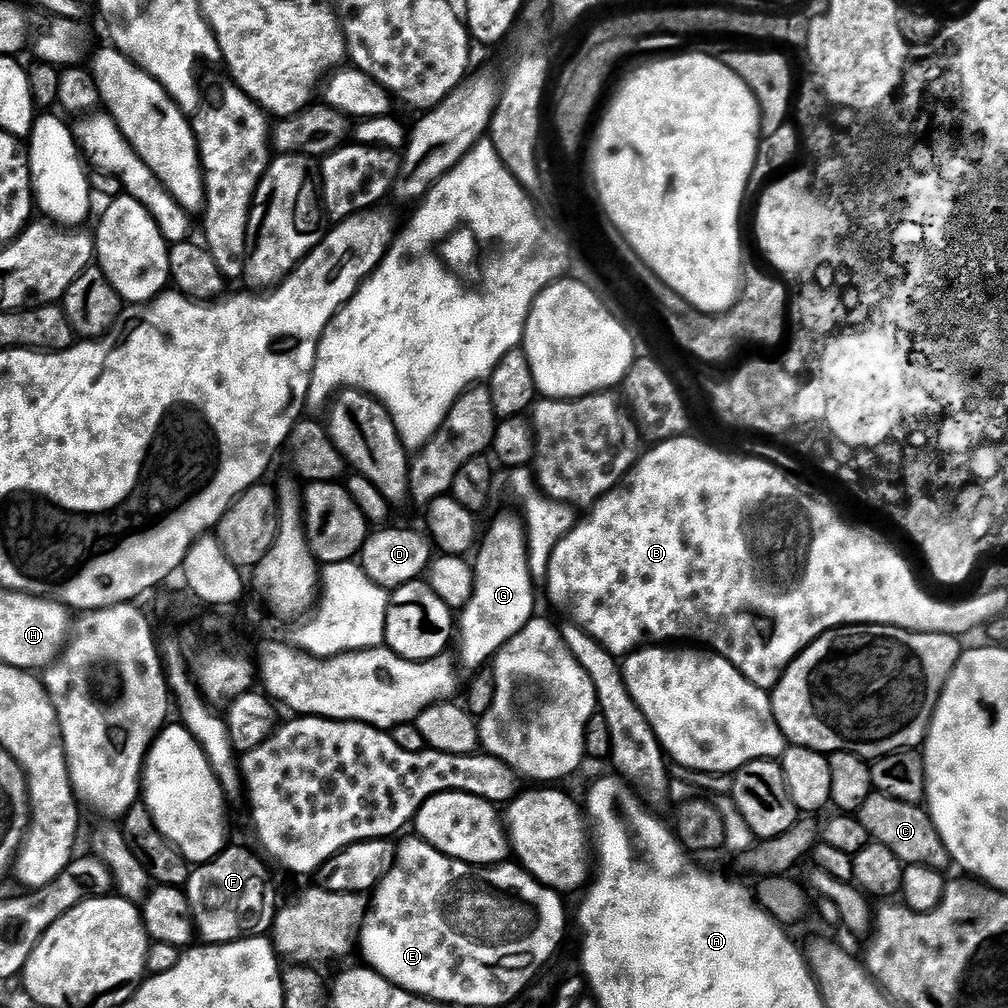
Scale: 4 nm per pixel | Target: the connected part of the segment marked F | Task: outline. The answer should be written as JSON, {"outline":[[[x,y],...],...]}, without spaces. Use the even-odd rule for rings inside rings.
{"outline":[[[225,847],[212,860],[191,869],[186,885],[192,917],[196,922],[198,936],[204,944],[229,944],[244,940],[247,936],[262,936],[271,933],[272,923],[276,920],[278,903],[268,868],[248,848]]]}

